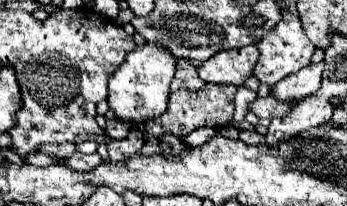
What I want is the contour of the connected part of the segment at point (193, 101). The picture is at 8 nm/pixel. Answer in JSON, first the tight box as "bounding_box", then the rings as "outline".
{"bounding_box":[146,83,238,137],"outline":[[[208,83],[200,91],[188,91],[188,89],[174,91],[170,93],[168,109],[160,117],[146,121],[146,133],[156,135],[156,137],[162,137],[166,133],[184,137],[198,127],[220,127],[224,121],[232,121],[236,89],[238,89],[236,85],[210,85]]]}

